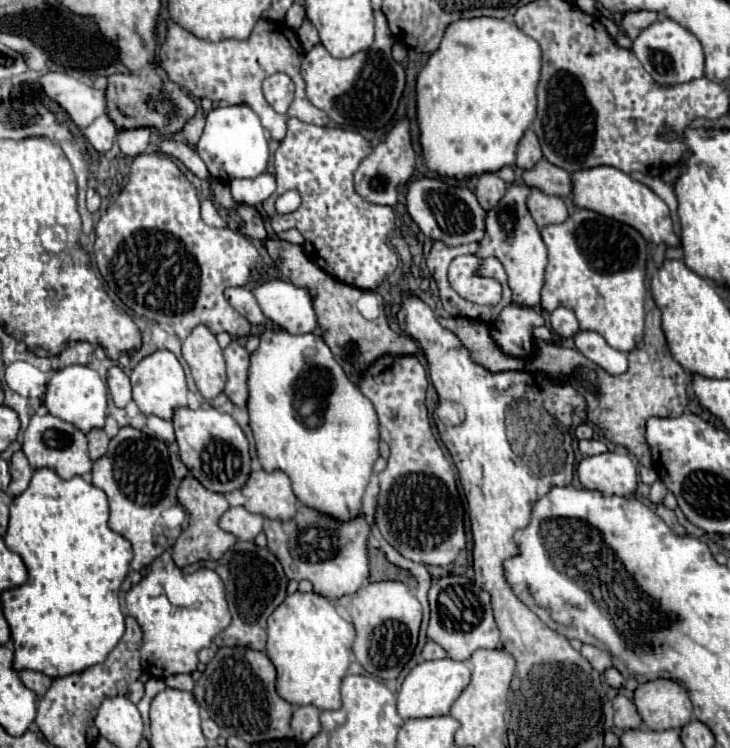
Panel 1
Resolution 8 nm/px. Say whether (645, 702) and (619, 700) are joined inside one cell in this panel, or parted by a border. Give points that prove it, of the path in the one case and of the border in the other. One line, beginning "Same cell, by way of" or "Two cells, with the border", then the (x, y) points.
Two cells, with the border (631, 696), (633, 698), (633, 702), (636, 704), (636, 709), (638, 710), (640, 717), (642, 717), (642, 719), (644, 720), (646, 727)

